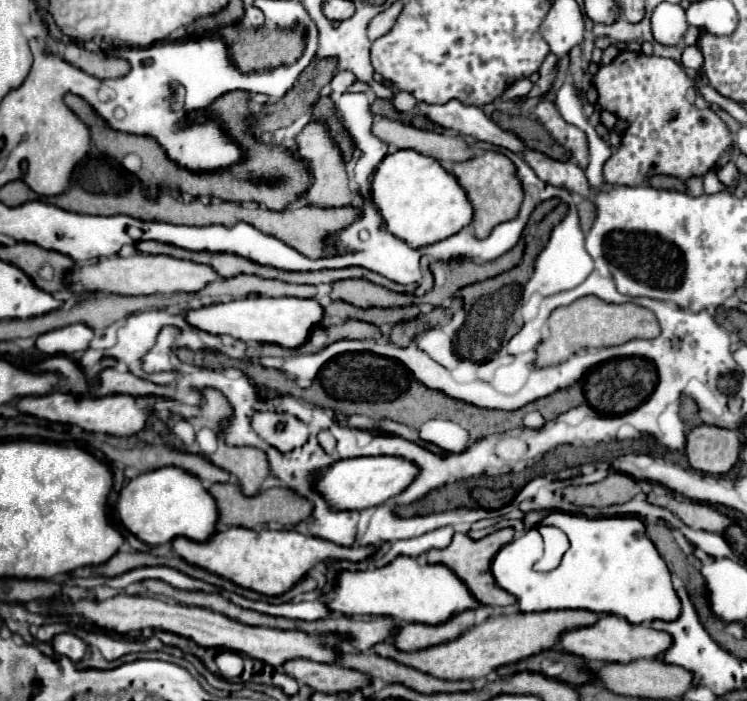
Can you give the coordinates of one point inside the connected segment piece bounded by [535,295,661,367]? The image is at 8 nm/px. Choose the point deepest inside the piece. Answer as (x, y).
(590, 322)

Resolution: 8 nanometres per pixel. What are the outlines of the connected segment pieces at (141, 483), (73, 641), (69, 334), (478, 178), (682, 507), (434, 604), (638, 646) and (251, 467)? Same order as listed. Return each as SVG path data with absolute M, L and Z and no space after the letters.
M161 467L127 481L119 493L115 511L121 525L147 545L161 545L175 537L207 541L217 523L217 505L213 497L197 477L177 467Z
M61 633L61 635L57 635L57 637L51 641L51 647L55 649L55 653L69 657L73 663L81 661L83 655L85 655L85 651L87 651L87 645L85 645L79 637L75 637L75 635L71 635L71 633Z
M69 325L57 331L49 331L37 339L37 349L45 355L71 355L85 351L93 339L93 329L87 325Z
M485 151L483 155L477 155L467 161L461 161L459 165L453 165L449 173L459 181L459 185L465 189L473 205L471 227L475 237L479 239L487 237L495 225L509 221L517 215L523 201L523 189L515 177L515 165L505 155L497 151Z
M651 491L647 495L647 501L653 503L653 505L667 507L685 525L689 525L693 529L703 529L703 531L711 531L711 533L723 533L723 529L727 529L727 525L731 523L731 521L727 521L725 515L715 511L711 505L699 503L699 501L691 501L691 499L685 499L685 497L657 495L657 493Z
M399 555L395 557L389 565L377 567L373 571L341 571L341 575L335 581L333 589L333 599L327 601L327 609L331 613L339 615L375 615L375 617L393 617L401 623L427 623L427 625L437 625L439 621L447 621L451 613L459 613L463 609L473 609L479 603L471 597L467 587L447 569L445 565L429 565L429 563L419 563L413 557Z
M599 615L595 625L583 629L567 629L567 633L559 635L559 645L563 651L581 657L583 661L613 661L613 663L629 663L639 657L657 657L671 645L671 637L663 631L655 631L645 625L633 625L623 617L615 615Z
M219 441L219 449L203 459L229 471L245 495L255 495L263 479L269 475L267 457L255 447L231 447Z

